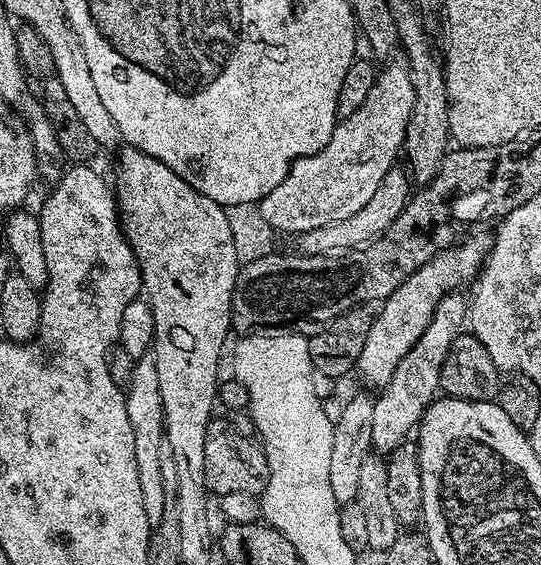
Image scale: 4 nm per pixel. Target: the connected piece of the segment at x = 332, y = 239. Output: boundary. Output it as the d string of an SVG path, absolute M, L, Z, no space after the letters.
M395 165L384 175L383 182L375 190L375 194L368 199L365 207L360 207L357 213L348 216L329 226L318 227L313 231L299 234L297 248L305 256L329 256L331 253L347 252L353 248L371 243L375 238L382 236L382 233L391 226L391 223L399 217L400 211L407 204L410 198L411 189L409 176L401 166Z

